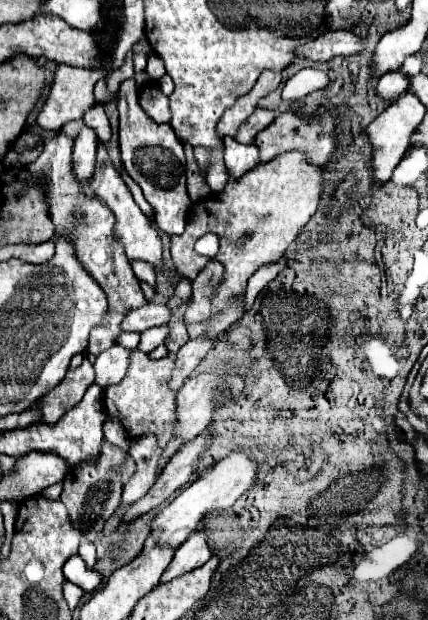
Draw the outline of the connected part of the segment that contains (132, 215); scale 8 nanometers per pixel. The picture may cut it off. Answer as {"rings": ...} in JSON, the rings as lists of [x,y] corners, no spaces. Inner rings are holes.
{"rings":[[[98,140],[98,152],[96,152],[96,172],[94,172],[92,182],[86,188],[92,188],[92,194],[98,196],[114,212],[114,216],[116,216],[116,234],[120,236],[120,242],[126,248],[126,256],[132,258],[132,260],[146,260],[154,268],[162,268],[162,240],[160,240],[160,234],[158,234],[156,226],[142,214],[142,210],[134,202],[132,192],[128,190],[120,172],[114,168],[104,142],[100,142],[100,140]]]}

